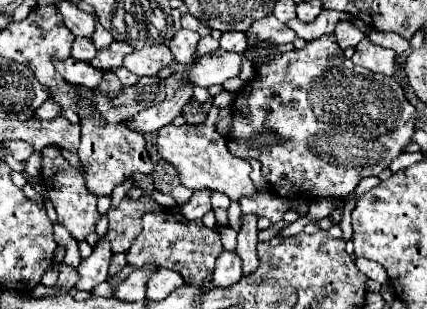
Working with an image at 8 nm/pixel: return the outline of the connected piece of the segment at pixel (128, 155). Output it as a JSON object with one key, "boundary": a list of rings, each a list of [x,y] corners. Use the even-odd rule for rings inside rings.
{"boundary":[[[79,87],[77,115],[81,117],[81,145],[79,159],[85,169],[85,183],[95,195],[111,195],[113,187],[129,179],[133,173],[153,173],[153,163],[145,149],[143,135],[131,131],[125,123],[107,123],[93,103],[93,89]]]}

